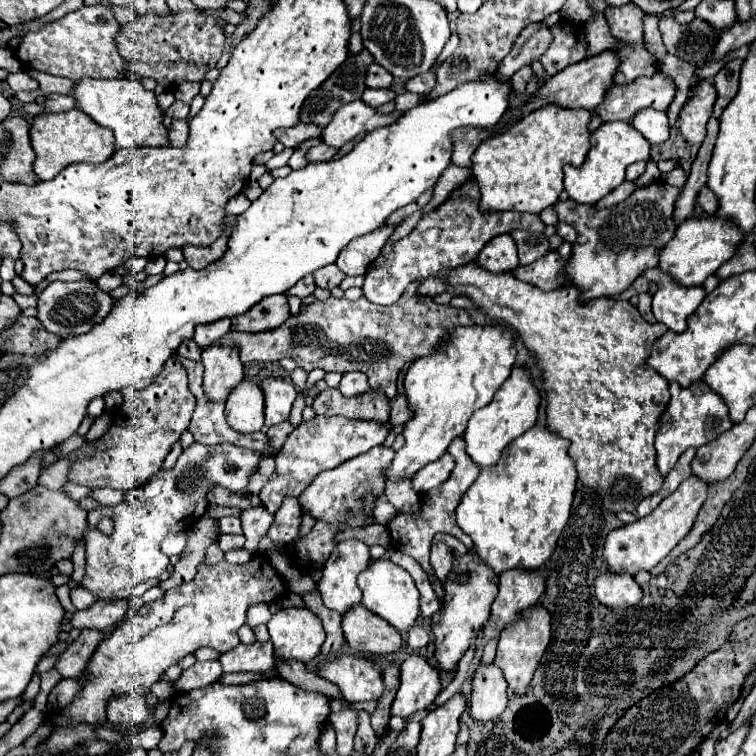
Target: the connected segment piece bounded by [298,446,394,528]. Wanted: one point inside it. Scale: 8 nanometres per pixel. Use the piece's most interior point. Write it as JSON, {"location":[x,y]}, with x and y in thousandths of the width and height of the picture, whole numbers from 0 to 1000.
{"location":[444,655]}

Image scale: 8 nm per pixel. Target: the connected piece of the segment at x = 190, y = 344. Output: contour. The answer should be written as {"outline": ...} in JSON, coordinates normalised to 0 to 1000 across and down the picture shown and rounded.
{"outline":[[[249,450],[246,455],[241,455],[241,460],[235,460],[235,471],[257,476],[257,479],[265,479],[265,466],[267,463],[257,455],[257,450]]]}

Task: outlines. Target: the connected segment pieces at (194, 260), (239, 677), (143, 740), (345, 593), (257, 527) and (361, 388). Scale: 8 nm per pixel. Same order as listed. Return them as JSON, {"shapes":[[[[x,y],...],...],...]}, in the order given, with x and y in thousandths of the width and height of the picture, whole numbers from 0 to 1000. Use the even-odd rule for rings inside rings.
{"shapes":[[[[294,307],[294,312],[283,323],[278,323],[278,325],[254,325],[254,323],[246,323],[246,325],[241,325],[243,344],[249,347],[249,352],[254,352],[259,357],[272,354],[283,344],[294,341],[294,336],[299,333],[299,320],[302,320],[302,310]]],[[[294,892],[291,894],[291,905],[328,905],[336,902],[339,897],[344,897],[344,892]]],[[[201,958],[193,966],[188,966],[185,971],[177,971],[175,981],[180,981],[183,987],[188,987],[190,992],[201,992],[201,989],[209,987],[212,976],[214,976],[214,963],[209,958]]],[[[455,714],[442,722],[429,746],[429,762],[421,770],[429,802],[455,812],[479,794],[471,772],[474,759],[489,746],[489,728],[479,714]]],[[[339,669],[339,672],[323,675],[317,688],[320,688],[323,709],[325,709],[325,728],[339,733],[341,730],[341,714],[344,714],[344,709],[349,709],[354,704],[362,683],[357,677],[352,677],[352,672]]],[[[458,492],[458,495],[452,495],[450,511],[447,511],[447,516],[455,524],[474,524],[479,519],[487,519],[487,513],[489,513],[487,497],[479,495],[479,492]]]]}

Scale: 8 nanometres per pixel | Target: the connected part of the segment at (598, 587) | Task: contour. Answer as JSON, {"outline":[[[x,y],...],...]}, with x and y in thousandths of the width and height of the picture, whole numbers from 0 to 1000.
{"outline":[[[794,759],[786,765],[786,786],[804,804],[833,804],[849,791],[849,778],[828,759]]]}

